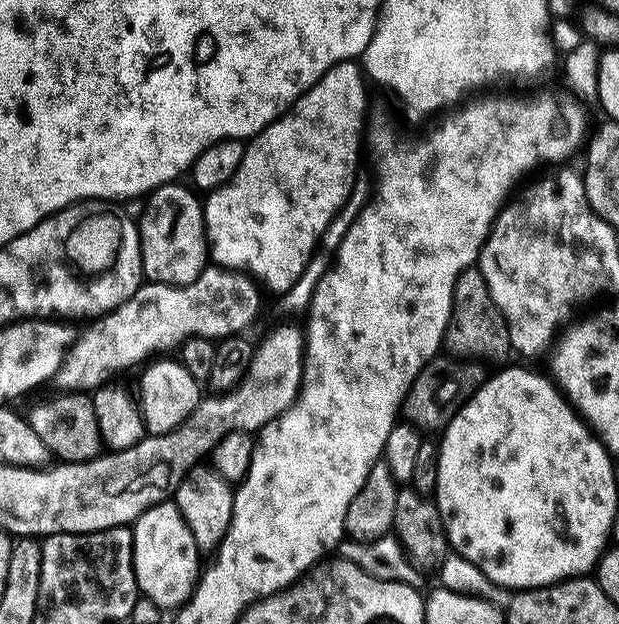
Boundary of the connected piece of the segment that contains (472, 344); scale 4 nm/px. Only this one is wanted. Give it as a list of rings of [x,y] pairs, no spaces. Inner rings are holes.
[[[478,267],[461,271],[453,291],[453,307],[443,343],[448,354],[464,359],[478,359],[484,363],[503,361],[512,352],[505,319],[489,295],[489,287]]]

